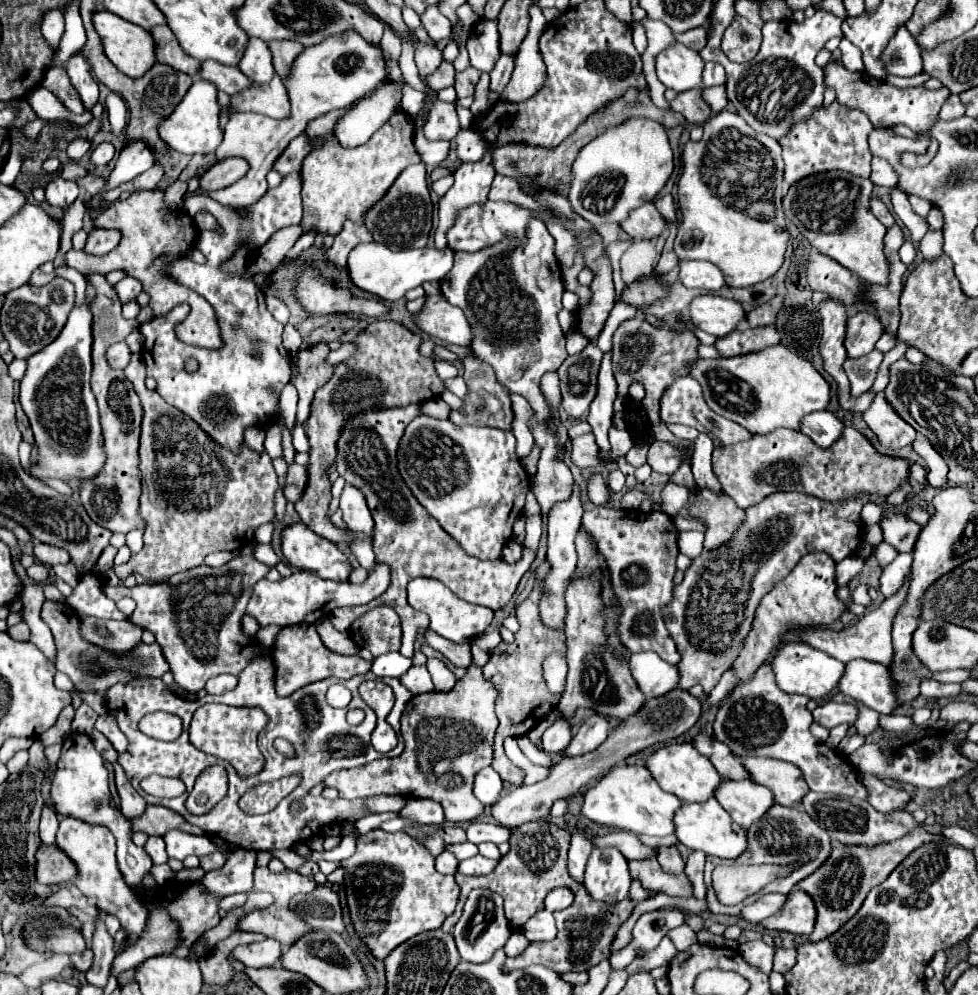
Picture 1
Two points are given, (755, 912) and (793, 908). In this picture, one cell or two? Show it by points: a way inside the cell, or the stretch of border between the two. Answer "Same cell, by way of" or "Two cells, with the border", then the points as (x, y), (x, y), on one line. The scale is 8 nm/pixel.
Two cells, with the border (759, 923), (770, 917), (770, 915), (774, 915), (776, 911), (780, 911), (784, 903), (786, 903), (787, 895)

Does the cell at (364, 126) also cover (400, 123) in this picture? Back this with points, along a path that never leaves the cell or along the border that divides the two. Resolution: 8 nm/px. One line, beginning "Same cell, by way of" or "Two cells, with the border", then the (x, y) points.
Two cells, with the border (361, 146), (367, 143), (368, 139), (376, 131), (379, 131), (379, 128), (384, 123), (387, 123), (392, 118), (392, 115), (402, 110)

